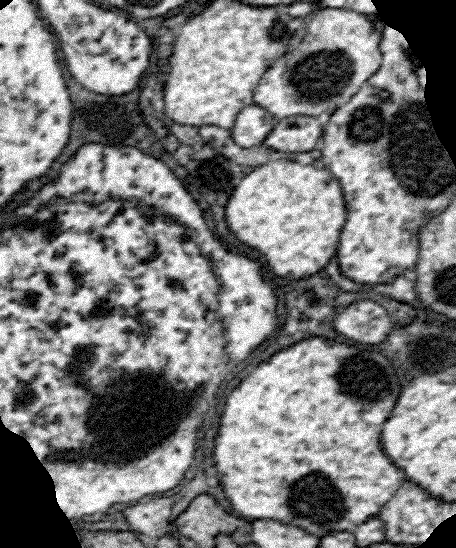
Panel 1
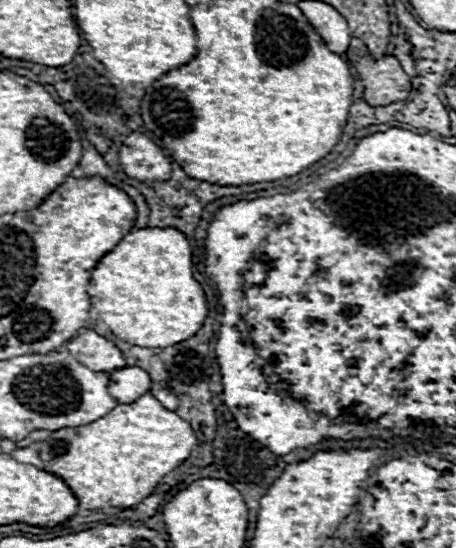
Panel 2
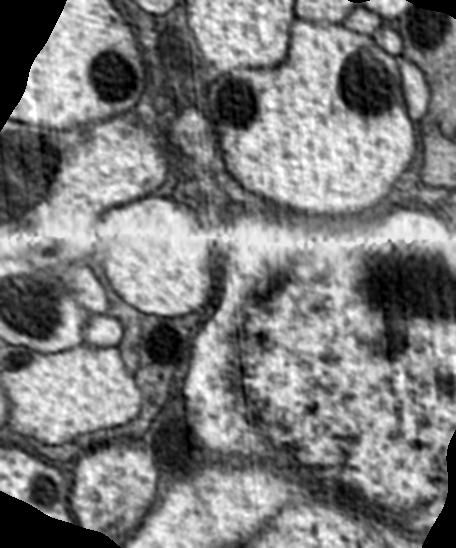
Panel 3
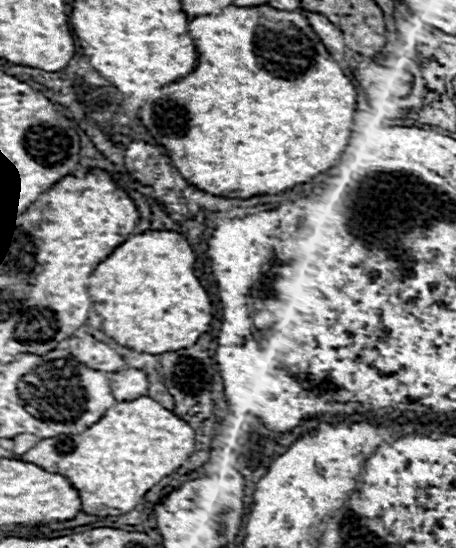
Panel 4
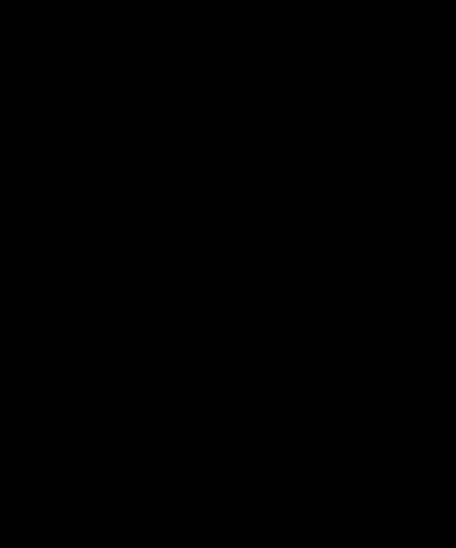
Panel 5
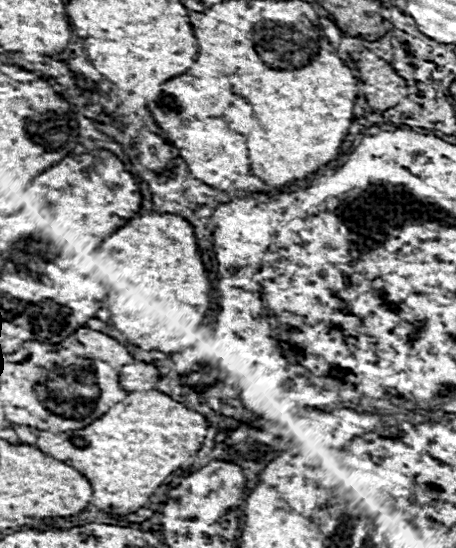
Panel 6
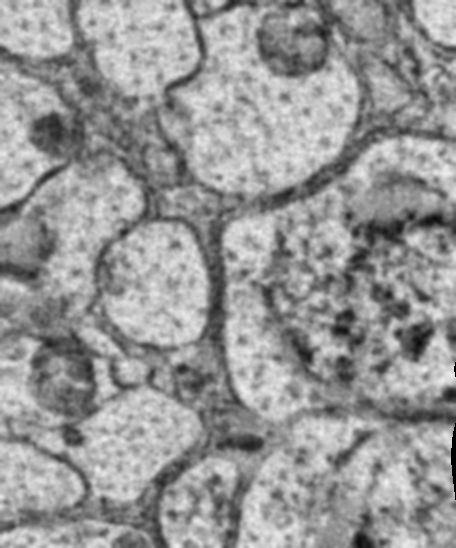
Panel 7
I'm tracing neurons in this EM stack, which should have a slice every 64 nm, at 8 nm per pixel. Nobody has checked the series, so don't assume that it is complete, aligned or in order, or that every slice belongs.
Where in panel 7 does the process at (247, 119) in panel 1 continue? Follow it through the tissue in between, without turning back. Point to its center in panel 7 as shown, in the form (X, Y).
(128, 371)

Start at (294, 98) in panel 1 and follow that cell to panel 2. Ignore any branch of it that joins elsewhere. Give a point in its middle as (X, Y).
(53, 392)

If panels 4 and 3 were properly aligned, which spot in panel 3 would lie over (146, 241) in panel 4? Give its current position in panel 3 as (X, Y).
(165, 206)

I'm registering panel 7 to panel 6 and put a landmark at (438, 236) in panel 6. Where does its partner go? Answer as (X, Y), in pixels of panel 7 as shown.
(444, 241)

